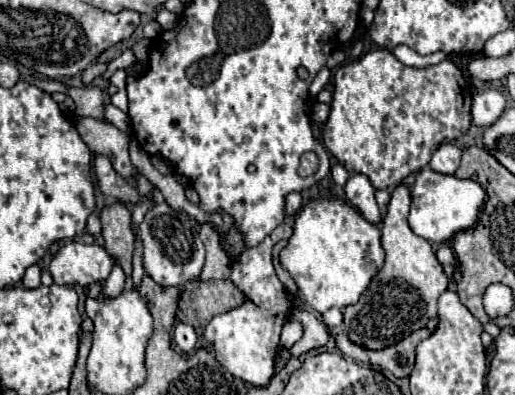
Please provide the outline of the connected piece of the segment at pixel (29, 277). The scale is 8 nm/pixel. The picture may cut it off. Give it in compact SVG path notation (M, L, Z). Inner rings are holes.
M35 264L35 266L29 266L21 282L23 282L25 288L37 288L37 286L41 286L41 272L39 272L39 266L37 266L37 264Z

